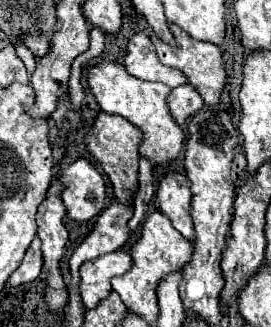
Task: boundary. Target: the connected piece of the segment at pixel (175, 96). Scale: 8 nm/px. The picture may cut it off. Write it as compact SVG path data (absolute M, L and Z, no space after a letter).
M182 84L180 88L174 88L168 94L168 110L172 114L172 118L182 126L192 114L196 114L200 108L204 106L200 94L190 86L190 84Z

